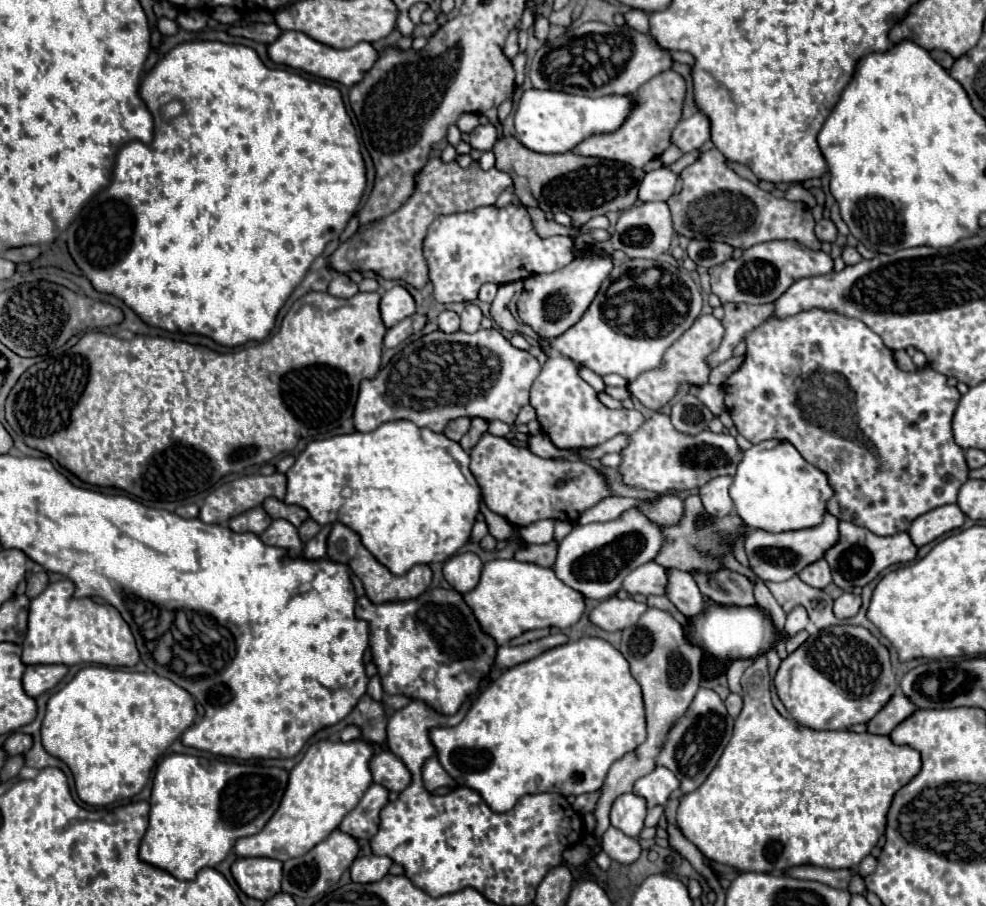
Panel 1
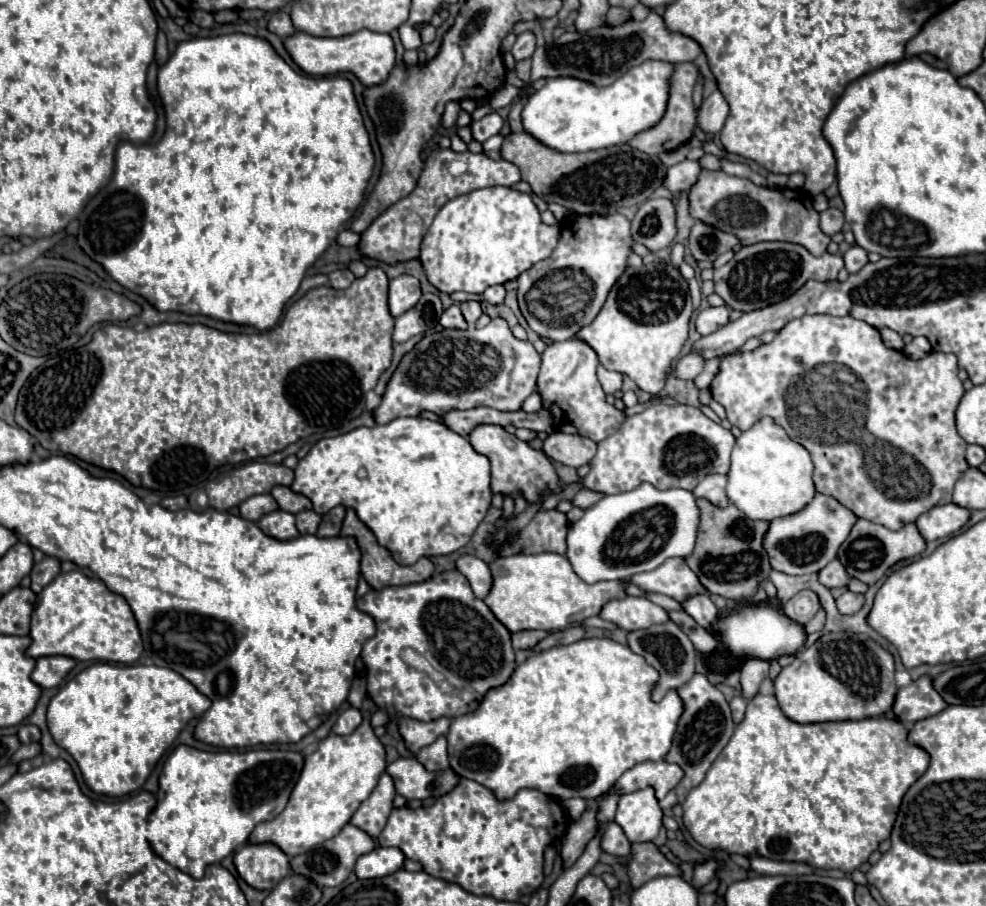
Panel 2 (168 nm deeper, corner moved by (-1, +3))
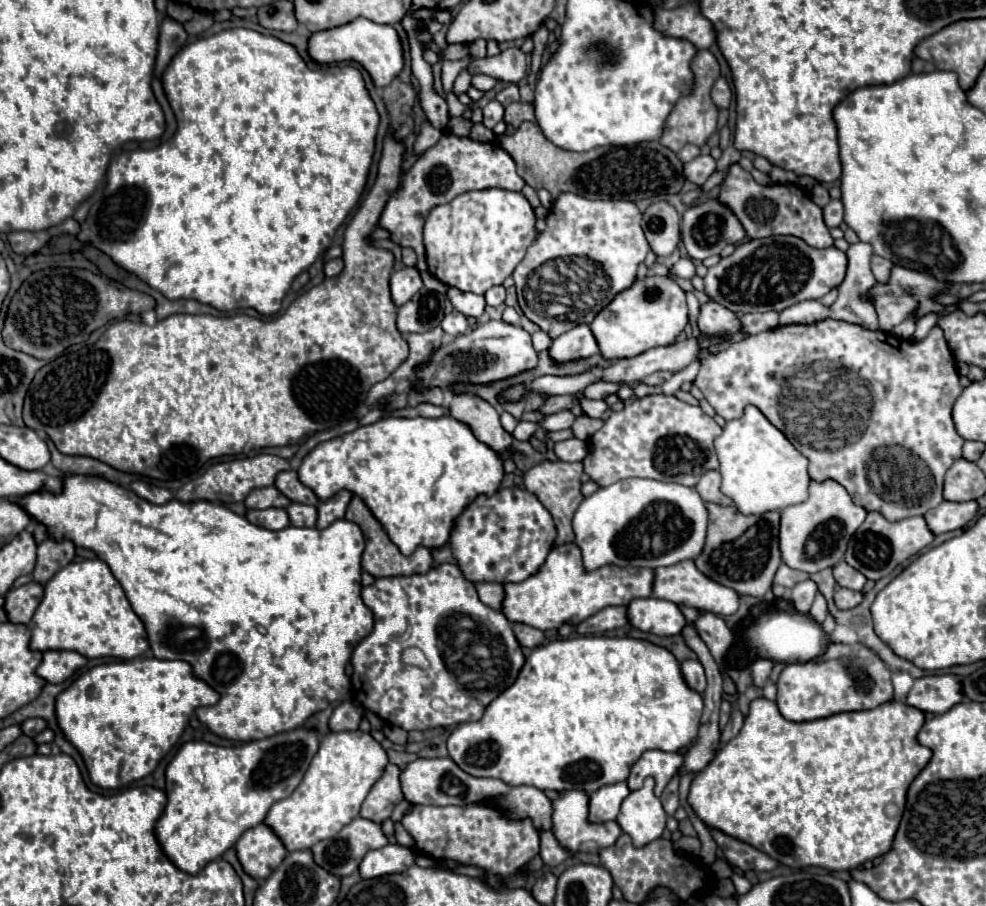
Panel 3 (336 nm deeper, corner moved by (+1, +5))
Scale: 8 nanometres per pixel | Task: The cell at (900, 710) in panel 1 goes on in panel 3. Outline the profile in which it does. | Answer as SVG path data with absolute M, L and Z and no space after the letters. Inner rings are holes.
M944 674L918 678L908 692L904 704L918 708L924 714L944 714L960 700L960 680L952 674Z

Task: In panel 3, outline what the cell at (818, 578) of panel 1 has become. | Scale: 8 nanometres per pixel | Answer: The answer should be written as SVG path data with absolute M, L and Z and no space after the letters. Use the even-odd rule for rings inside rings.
M844 560L838 562L836 566L832 566L832 574L838 586L842 588L850 588L850 590L862 590L862 586L866 584L866 578L854 570L852 566L848 566Z

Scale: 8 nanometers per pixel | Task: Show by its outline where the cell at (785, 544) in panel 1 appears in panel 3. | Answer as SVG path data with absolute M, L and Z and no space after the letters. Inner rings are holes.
M832 480L826 482L810 482L810 496L802 504L794 504L784 508L780 518L780 552L782 562L794 570L802 570L808 574L826 570L844 558L848 540L856 532L856 528L864 522L866 510L856 506L848 492Z

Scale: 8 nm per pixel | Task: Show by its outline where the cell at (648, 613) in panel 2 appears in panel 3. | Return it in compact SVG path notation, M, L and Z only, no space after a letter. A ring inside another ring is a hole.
M652 596L632 600L626 606L626 616L634 628L658 636L674 636L686 624L682 612L674 602L652 598Z

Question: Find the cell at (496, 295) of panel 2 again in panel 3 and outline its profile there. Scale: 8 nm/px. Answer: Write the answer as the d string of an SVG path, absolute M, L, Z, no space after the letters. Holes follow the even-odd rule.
M492 286L492 288L484 294L484 298L486 298L486 304L488 304L488 306L500 306L500 304L504 304L506 290L504 290L504 286Z

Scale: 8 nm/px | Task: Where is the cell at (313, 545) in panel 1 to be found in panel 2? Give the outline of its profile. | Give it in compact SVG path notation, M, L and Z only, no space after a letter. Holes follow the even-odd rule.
M336 506L330 512L326 512L322 516L322 522L320 522L320 528L318 528L316 536L338 536L340 528L342 528L344 514L346 514L344 506Z

